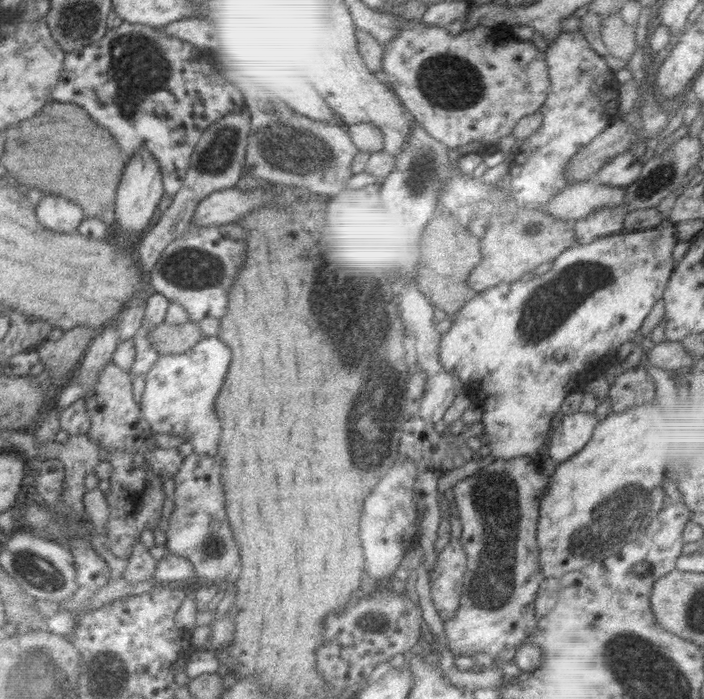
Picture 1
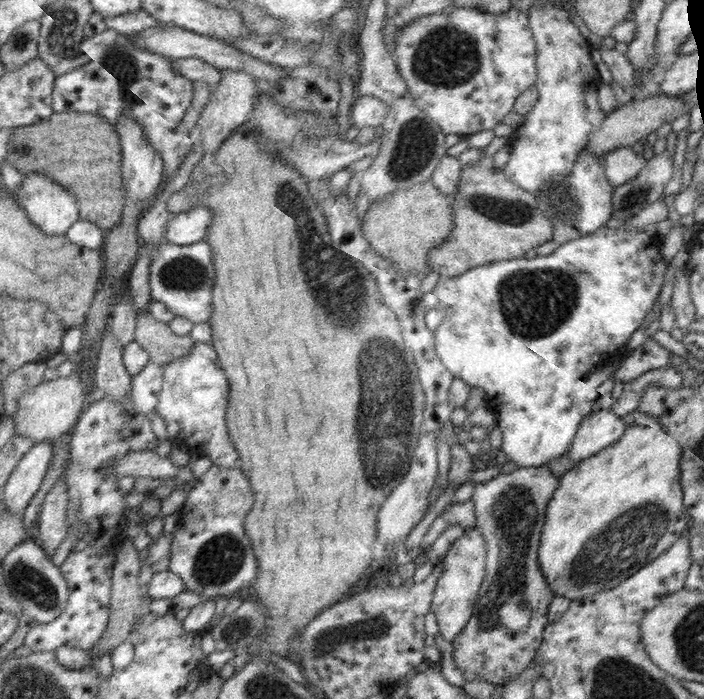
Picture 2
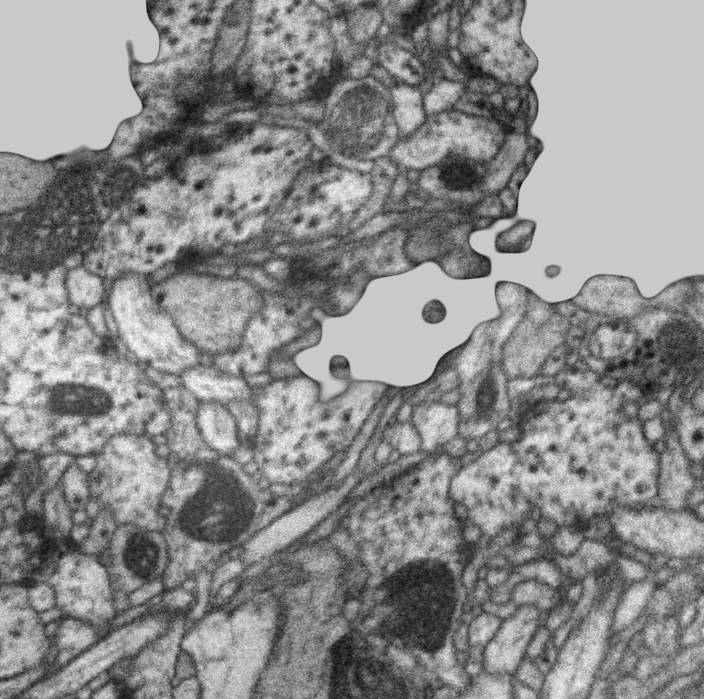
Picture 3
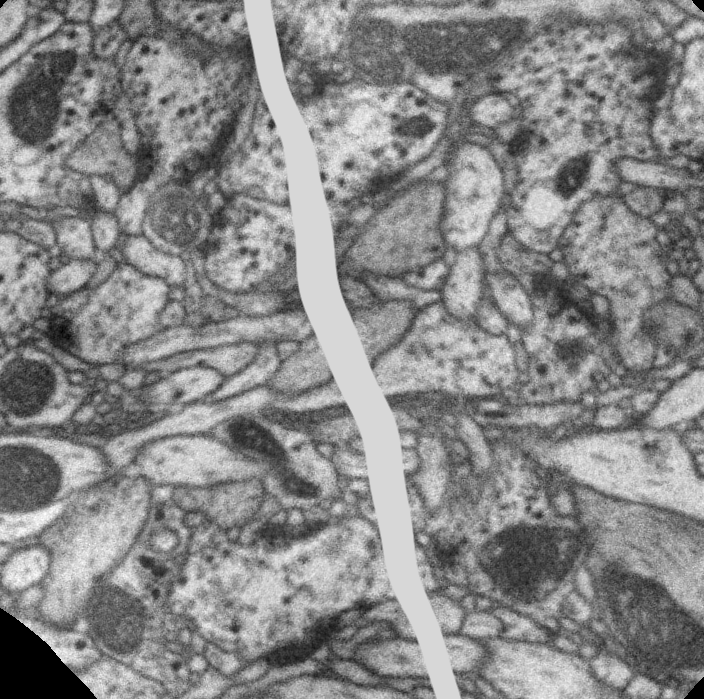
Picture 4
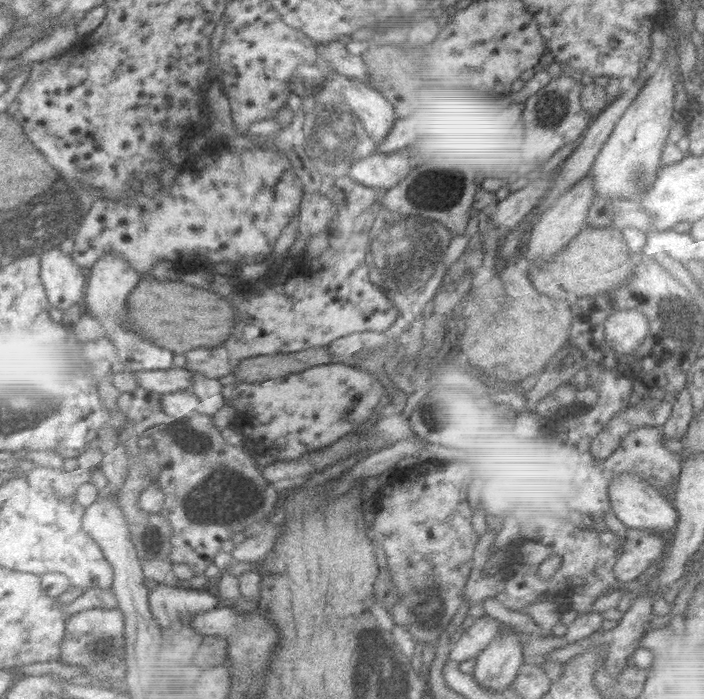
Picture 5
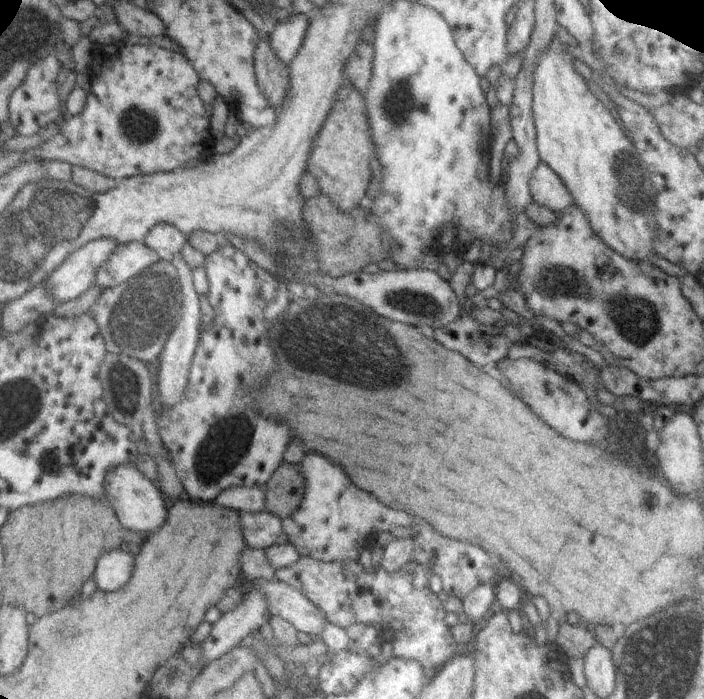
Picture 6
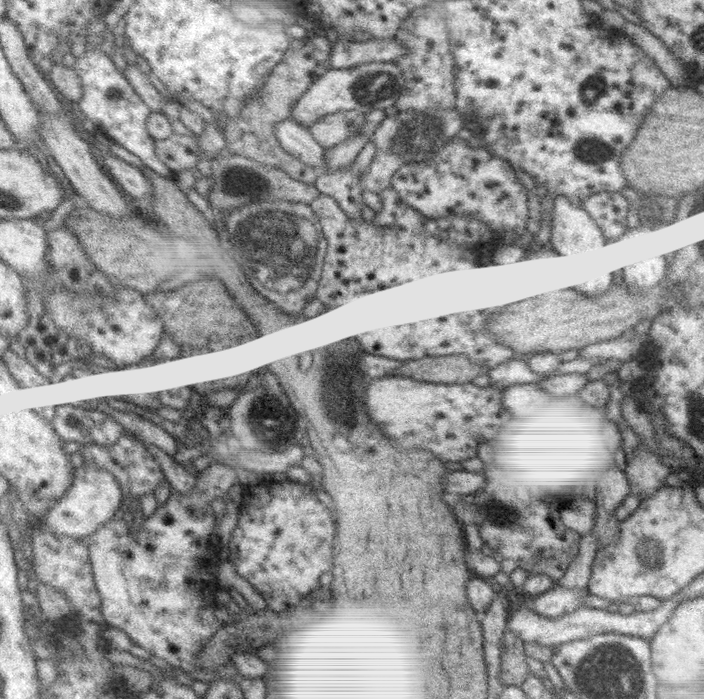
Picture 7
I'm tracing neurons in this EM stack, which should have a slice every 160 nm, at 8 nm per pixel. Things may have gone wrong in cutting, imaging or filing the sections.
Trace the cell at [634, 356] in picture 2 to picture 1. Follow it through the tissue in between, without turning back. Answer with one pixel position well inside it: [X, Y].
[670, 356]

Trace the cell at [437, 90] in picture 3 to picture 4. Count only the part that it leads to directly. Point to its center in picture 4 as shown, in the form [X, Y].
[73, 275]

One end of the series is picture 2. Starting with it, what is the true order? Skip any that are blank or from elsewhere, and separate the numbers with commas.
2, 1, 6, 7, 5, 3, 4

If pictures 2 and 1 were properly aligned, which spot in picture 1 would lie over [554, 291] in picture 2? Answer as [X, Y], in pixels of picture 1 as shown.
[557, 297]

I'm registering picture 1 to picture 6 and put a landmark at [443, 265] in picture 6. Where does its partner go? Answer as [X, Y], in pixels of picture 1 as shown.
[473, 390]

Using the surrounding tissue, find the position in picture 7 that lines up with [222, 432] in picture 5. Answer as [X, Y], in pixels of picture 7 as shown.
[487, 442]

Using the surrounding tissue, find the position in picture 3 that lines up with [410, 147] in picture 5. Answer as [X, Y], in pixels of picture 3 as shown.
[432, 127]

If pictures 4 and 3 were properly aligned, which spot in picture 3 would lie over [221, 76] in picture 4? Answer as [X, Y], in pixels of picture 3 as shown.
[230, 73]

